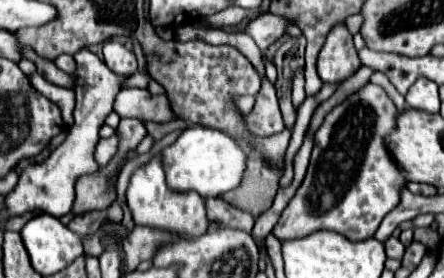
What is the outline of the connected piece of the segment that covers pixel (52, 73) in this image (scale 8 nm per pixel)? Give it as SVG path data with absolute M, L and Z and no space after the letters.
M22 47L22 53L24 53L26 59L30 59L30 61L36 63L38 73L40 73L46 81L50 81L50 83L54 83L54 85L60 85L60 87L66 87L66 89L74 89L74 77L68 75L68 73L64 73L64 71L60 71L52 61L46 61L46 59L38 57L34 51L24 49L24 47Z

